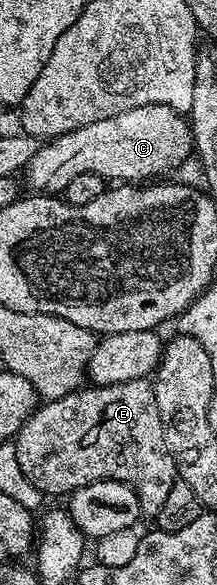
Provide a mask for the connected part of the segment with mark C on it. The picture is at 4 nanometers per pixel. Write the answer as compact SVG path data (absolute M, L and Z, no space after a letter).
M140 105L124 113L86 123L83 127L43 142L37 153L26 162L24 174L31 192L62 193L65 192L68 181L72 181L72 177L80 177L80 173L96 173L107 181L150 181L165 176L162 175L165 171L173 172L181 167L182 162L191 158L191 155L190 125L179 112L164 105Z

